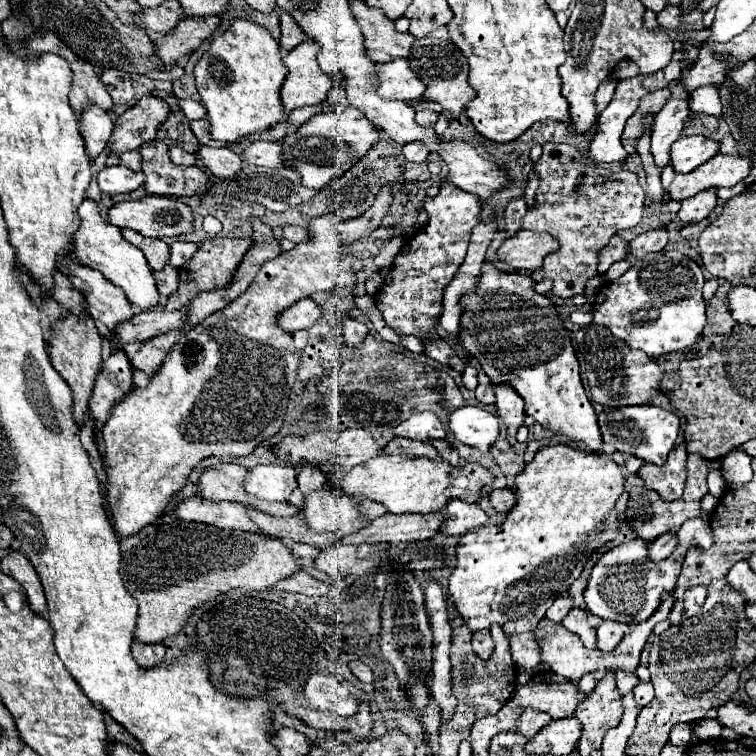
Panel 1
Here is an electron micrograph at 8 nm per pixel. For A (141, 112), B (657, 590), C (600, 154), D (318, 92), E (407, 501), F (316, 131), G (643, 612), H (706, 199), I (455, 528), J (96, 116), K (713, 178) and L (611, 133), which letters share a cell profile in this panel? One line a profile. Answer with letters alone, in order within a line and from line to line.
A
B G
C L
D
E
F
H
I
J
K

